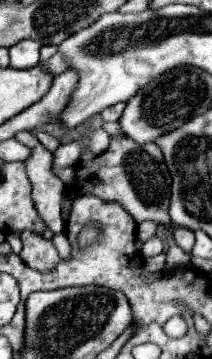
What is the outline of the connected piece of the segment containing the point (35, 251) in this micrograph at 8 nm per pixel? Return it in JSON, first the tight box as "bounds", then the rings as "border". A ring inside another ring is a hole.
{"bounds":[19,232,59,272],"border":[[[21,232],[21,242],[23,242],[23,250],[19,256],[27,266],[45,272],[59,262],[57,248],[53,246],[51,240],[45,240],[35,232]]]}

